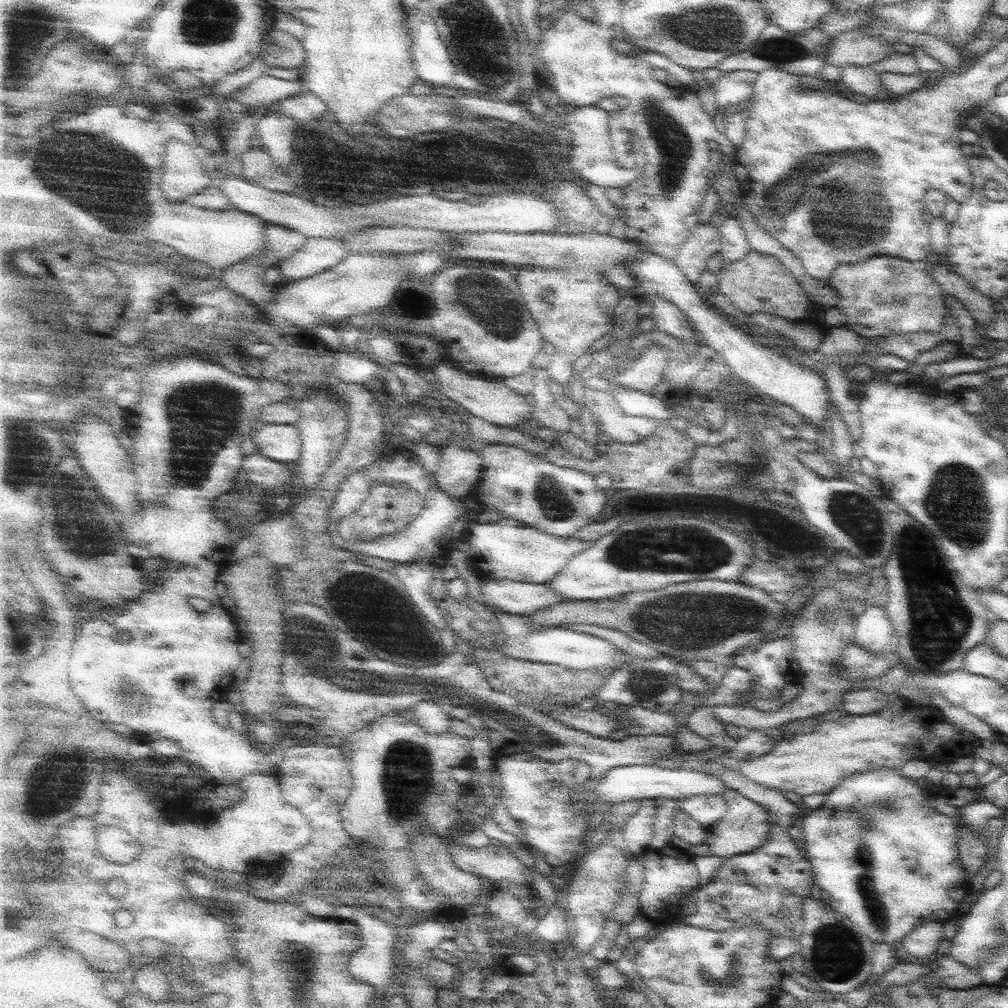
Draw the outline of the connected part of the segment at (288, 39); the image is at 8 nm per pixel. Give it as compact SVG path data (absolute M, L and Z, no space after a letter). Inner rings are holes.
M271 28L263 36L259 58L268 67L300 69L305 64L305 49L294 35Z

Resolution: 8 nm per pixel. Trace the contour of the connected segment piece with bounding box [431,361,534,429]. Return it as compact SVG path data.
M445 361L435 366L433 369L434 380L432 388L435 392L445 394L454 402L458 402L478 418L482 418L495 424L496 426L508 426L514 429L515 426L520 426L522 422L532 418L534 406L528 400L529 398L519 394L516 390L506 386L506 384L499 384L488 381L480 376L472 377L466 376L459 372L456 367L446 365Z

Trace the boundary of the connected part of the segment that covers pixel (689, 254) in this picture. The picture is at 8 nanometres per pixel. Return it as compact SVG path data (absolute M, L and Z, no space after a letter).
M711 221L695 225L686 242L680 247L676 262L694 286L707 270L707 262L720 250L720 229Z

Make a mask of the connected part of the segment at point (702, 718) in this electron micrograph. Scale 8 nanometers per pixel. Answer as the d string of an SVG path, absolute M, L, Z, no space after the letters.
M709 703L696 707L690 713L689 722L686 725L702 738L708 739L712 746L728 744L730 728L714 715L712 705Z

